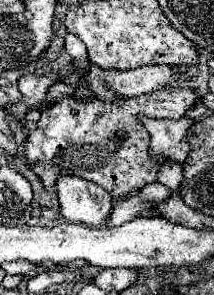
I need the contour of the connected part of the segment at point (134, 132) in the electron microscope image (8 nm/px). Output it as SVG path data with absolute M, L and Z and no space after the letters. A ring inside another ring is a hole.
M161 89L161 91L153 91L147 95L139 95L139 97L131 97L131 99L115 99L115 103L105 103L101 99L83 103L79 97L71 95L71 97L63 97L59 103L55 103L53 107L49 107L47 111L43 111L41 119L39 119L39 127L35 131L31 131L27 135L27 145L25 145L25 155L29 161L29 167L39 175L39 179L43 181L45 189L49 193L55 193L55 181L59 175L77 175L81 179L93 181L97 185L101 185L105 191L109 191L115 199L125 197L129 193L137 193L141 187L145 187L147 183L155 183L157 181L157 171L161 167L159 161L149 157L149 133L147 129L143 129L143 125L137 121L137 115L149 115L155 119L179 119L185 115L187 109L191 109L197 101L197 93L193 89Z

